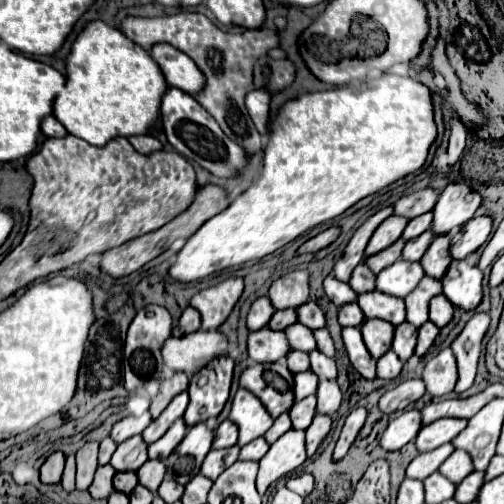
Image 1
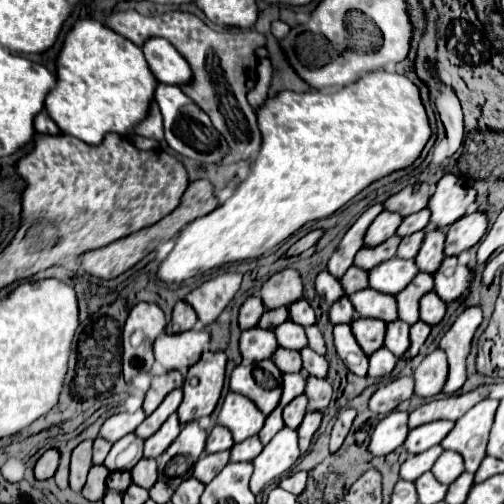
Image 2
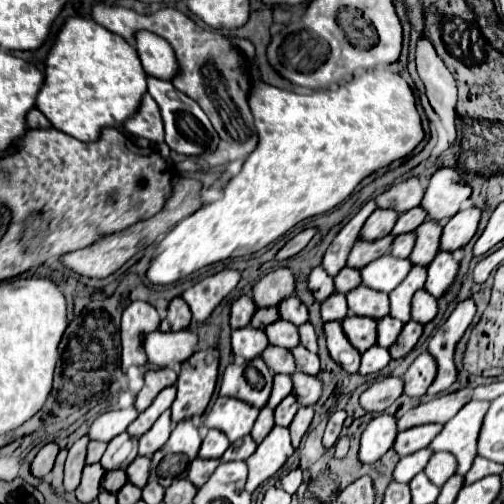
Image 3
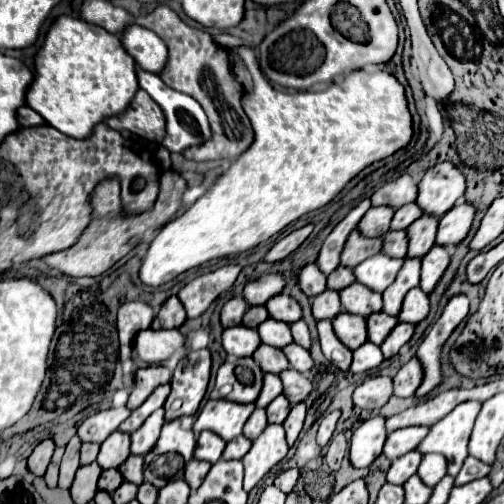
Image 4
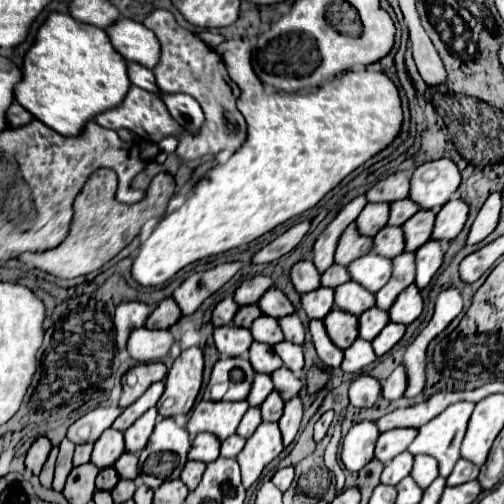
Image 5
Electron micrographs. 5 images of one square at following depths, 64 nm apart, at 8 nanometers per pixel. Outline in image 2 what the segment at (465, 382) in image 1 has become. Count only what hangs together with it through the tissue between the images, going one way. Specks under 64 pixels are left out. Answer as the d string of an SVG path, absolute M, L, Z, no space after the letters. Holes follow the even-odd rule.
M470 306L464 312L460 312L450 330L440 336L438 348L446 352L448 360L448 380L442 388L442 394L454 394L458 388L462 388L466 380L464 358L468 354L470 340L480 322L482 322L482 310L478 306Z

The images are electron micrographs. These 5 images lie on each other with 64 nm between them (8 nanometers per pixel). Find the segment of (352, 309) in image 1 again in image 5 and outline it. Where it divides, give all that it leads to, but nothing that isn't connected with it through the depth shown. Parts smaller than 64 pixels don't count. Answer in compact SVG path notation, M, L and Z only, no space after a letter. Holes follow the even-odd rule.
M316 288L312 292L306 292L300 296L302 308L308 314L308 318L324 318L332 310L334 302L334 290L332 288Z

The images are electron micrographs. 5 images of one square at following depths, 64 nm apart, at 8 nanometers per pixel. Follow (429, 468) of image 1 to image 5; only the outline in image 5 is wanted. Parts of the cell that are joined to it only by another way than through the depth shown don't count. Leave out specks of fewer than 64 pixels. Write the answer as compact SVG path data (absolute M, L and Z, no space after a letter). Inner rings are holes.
M402 452L400 456L396 456L388 464L384 464L384 470L382 470L382 476L380 476L380 484L396 486L402 478L406 478L410 474L410 470L412 470L412 454Z

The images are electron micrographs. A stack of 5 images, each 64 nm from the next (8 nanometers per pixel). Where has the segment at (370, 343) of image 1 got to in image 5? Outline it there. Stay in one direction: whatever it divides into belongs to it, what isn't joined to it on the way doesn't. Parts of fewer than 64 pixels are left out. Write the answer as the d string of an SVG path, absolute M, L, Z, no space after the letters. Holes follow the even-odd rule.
M334 308L332 312L328 312L328 316L324 316L322 322L326 326L328 338L338 348L348 348L352 344L352 340L356 340L356 336L358 336L358 318L354 314Z

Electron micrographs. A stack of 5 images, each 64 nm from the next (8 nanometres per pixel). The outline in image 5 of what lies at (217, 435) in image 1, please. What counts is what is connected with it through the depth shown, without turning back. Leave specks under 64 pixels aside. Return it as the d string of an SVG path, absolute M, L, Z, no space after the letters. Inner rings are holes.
M208 432L198 434L192 440L192 448L188 452L188 460L200 460L200 462L212 462L220 456L220 440L216 436L210 436Z

